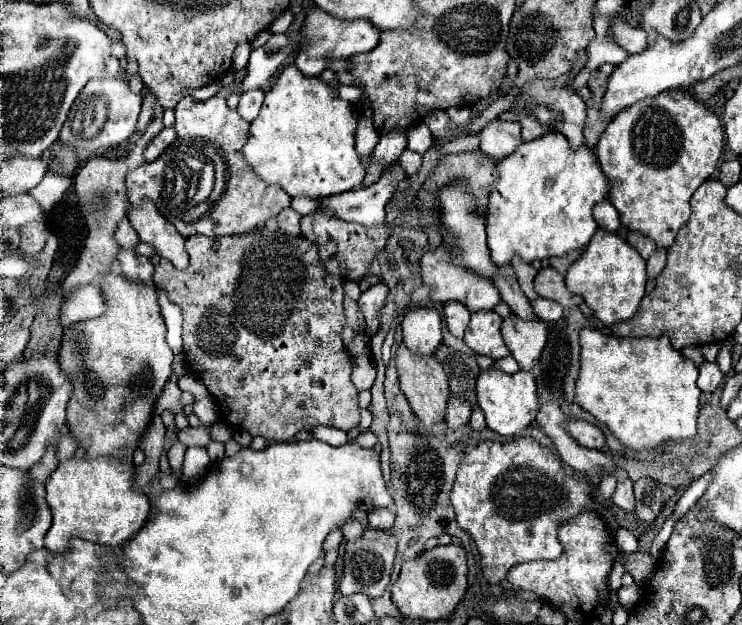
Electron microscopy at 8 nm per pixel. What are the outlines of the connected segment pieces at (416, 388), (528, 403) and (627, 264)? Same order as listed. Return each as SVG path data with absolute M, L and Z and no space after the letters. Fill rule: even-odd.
M400 342L398 352L396 352L396 368L398 368L398 378L400 378L400 388L406 394L412 410L416 412L418 420L428 428L434 422L444 418L444 410L446 410L446 400L450 394L448 388L448 376L442 368L442 364L436 360L436 356L420 356L414 354L412 350L408 350L406 344Z
M496 368L482 370L476 380L476 396L478 406L486 416L486 424L490 430L502 434L502 436L514 436L526 430L526 426L536 418L538 412L538 398L536 398L536 382L532 372L516 372L506 374Z
M598 228L584 254L568 268L566 286L572 294L580 294L584 298L598 320L612 326L636 314L646 290L646 262L624 238Z

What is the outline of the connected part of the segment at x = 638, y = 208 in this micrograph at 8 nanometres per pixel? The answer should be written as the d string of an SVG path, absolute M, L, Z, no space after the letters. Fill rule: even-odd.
M672 90L672 92L662 92L660 96L654 96L654 98L648 98L648 100L640 100L640 104L632 104L632 108L626 108L624 112L620 112L610 124L608 128L604 130L604 134L600 136L600 142L596 146L596 156L598 156L598 162L604 170L604 174L608 174L610 182L612 182L612 190L608 194L608 200L614 204L614 208L618 210L620 214L620 222L622 226L626 226L630 232L640 232L644 236L648 236L650 240L656 242L658 248L670 248L676 240L676 234L678 230L688 222L688 216L690 216L690 198L692 194L696 192L698 186L702 186L710 174L716 170L716 164L718 164L718 158L722 154L722 144L724 144L724 128L722 128L722 122L720 118L710 110L706 108L702 102L698 102L688 90Z

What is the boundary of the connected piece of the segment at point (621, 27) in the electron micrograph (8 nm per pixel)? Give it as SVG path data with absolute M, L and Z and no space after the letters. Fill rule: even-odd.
M612 18L610 22L612 40L622 46L628 54L640 54L646 48L646 32L642 28L632 28L622 18Z

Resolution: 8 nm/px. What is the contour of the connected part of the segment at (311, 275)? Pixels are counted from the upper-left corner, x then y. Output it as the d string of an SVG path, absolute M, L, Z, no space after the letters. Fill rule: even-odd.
M252 230L248 234L238 234L238 236L222 236L222 238L208 238L202 234L194 234L186 240L186 250L190 254L190 264L184 270L174 268L170 260L160 260L154 272L154 284L162 288L168 294L168 300L172 304L178 304L184 314L184 356L188 362L188 368L192 374L196 374L208 392L214 396L220 416L224 422L228 422L234 428L246 430L250 436L264 436L266 440L276 440L276 442L288 442L292 440L298 432L306 430L310 432L316 426L332 426L344 432L350 432L352 428L358 426L360 422L360 412L358 412L358 390L350 380L352 374L352 358L346 352L340 332L344 326L344 308L342 308L342 298L344 298L344 280L340 276L332 276L326 272L324 264L320 262L316 244L310 244L304 236L292 238L282 232L268 232L268 230Z

